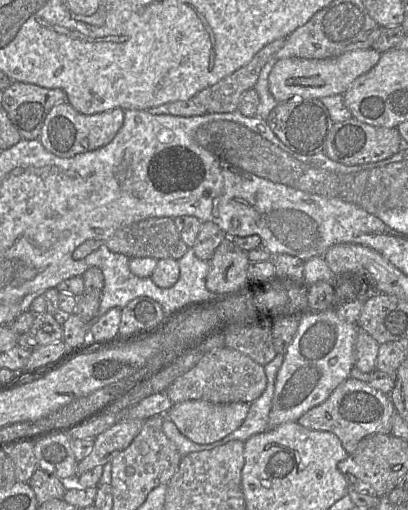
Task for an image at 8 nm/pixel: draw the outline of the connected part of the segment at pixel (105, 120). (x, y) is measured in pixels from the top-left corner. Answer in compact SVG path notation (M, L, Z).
M66 100L56 104L48 113L40 134L40 142L51 153L62 157L73 157L79 153L98 149L115 137L124 122L124 110L85 115L73 108Z

